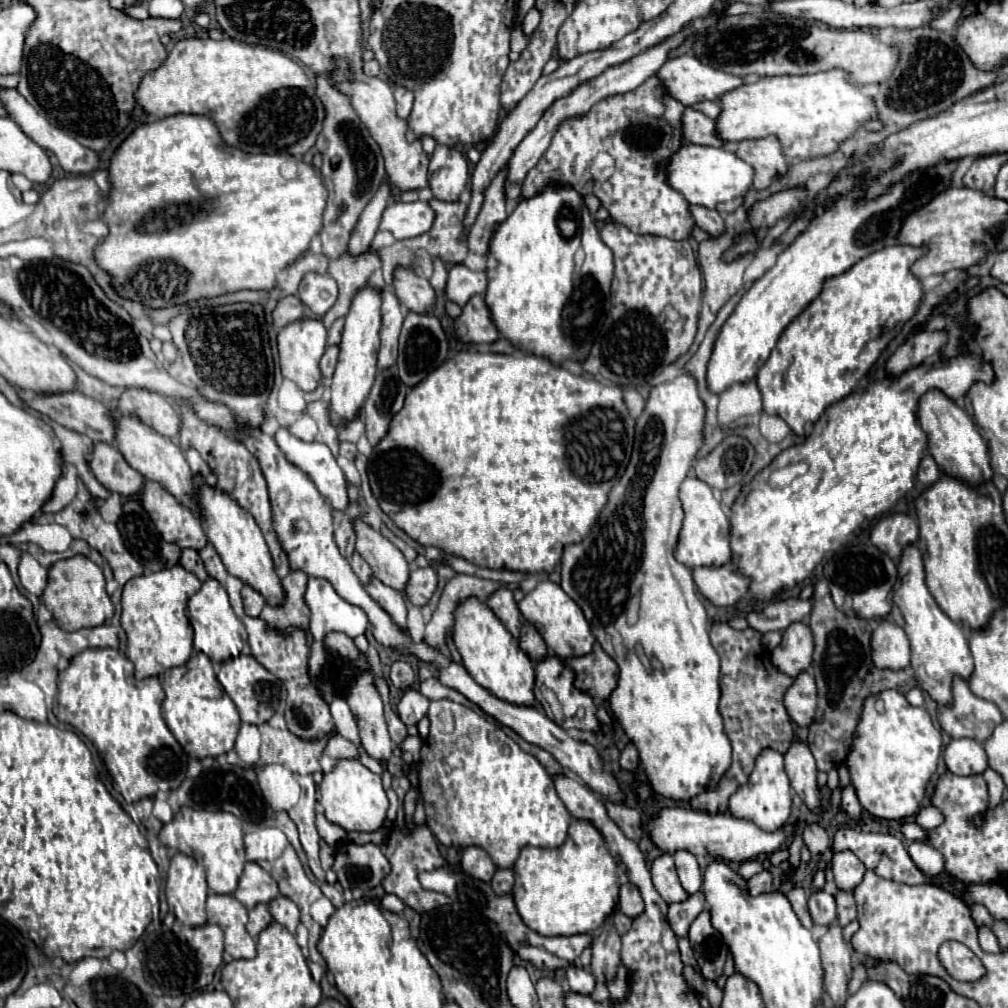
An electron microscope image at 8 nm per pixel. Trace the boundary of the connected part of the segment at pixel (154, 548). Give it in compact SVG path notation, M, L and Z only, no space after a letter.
M137 499L123 503L123 513L117 521L117 529L127 551L143 565L147 573L179 563L181 549L159 537L153 521L147 517L147 511Z

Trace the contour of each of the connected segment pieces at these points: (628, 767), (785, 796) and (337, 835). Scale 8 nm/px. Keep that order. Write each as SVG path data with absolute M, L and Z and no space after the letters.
M629 743L629 745L623 749L619 763L621 763L621 767L623 767L625 771L631 771L631 773L637 771L637 765L639 765L639 753L637 753L637 749L635 749L633 743Z
M763 749L755 759L755 769L747 781L747 785L739 787L729 797L729 811L739 819L749 819L763 831L781 829L791 813L791 785L789 777L783 769L783 755L773 749Z
M323 813L317 815L317 831L319 831L319 835L325 839L325 843L329 847L337 847L341 841L347 839L347 831L343 827L327 821Z

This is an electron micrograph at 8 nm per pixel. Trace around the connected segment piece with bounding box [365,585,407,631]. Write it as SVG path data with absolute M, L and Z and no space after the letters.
M367 585L367 593L389 613L391 621L407 631L407 607L405 607L405 597L387 585Z

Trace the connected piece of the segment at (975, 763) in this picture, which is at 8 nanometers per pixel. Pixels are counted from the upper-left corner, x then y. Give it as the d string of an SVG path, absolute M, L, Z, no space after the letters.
M951 739L943 751L943 759L947 769L955 775L983 773L983 769L987 769L983 745L973 739Z

